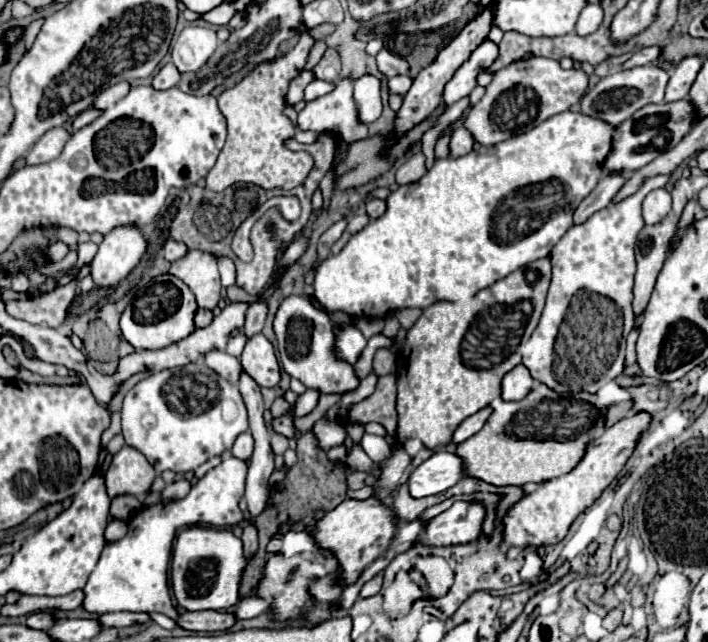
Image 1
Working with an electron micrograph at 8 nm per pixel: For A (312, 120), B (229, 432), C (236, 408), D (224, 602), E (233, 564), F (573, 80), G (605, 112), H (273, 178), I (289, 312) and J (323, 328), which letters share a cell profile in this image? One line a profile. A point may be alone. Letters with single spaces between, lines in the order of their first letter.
A
B C
D E
F
G
H
I J

